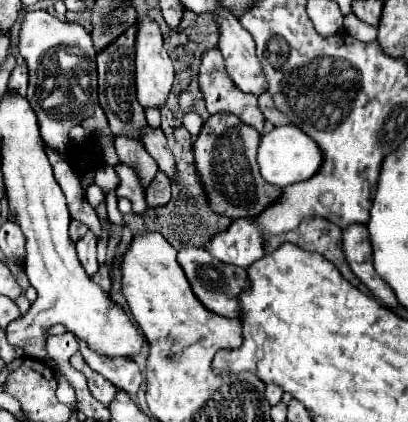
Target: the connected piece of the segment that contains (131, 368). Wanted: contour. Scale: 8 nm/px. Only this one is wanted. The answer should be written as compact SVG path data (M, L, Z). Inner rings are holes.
M81 343L81 355L85 357L87 365L101 373L105 379L109 379L117 389L123 389L127 391L131 397L137 395L139 391L139 385L141 385L141 373L139 373L139 367L135 361L131 359L123 359L123 357L115 357L115 359L109 359L109 357L99 357L97 353L91 353L87 347L83 347Z

